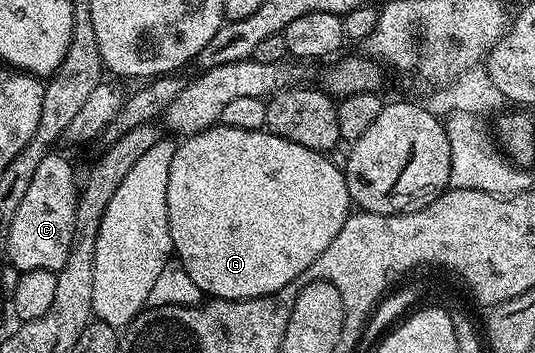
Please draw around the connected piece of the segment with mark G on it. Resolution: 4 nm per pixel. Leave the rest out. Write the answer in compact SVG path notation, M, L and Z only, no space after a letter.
M219 123L212 128L196 133L192 137L183 138L176 145L174 159L170 163L170 179L166 183L166 211L170 223L170 235L174 257L180 261L188 275L200 288L201 294L221 301L241 301L242 299L254 299L255 297L269 297L278 292L286 283L298 279L330 243L334 243L334 235L342 231L342 223L350 215L353 208L352 200L346 187L344 170L339 164L332 162L331 156L310 151L310 147L302 147L298 143L290 143L290 139L282 139L278 135L255 129L254 131L238 131L234 127L226 127Z

